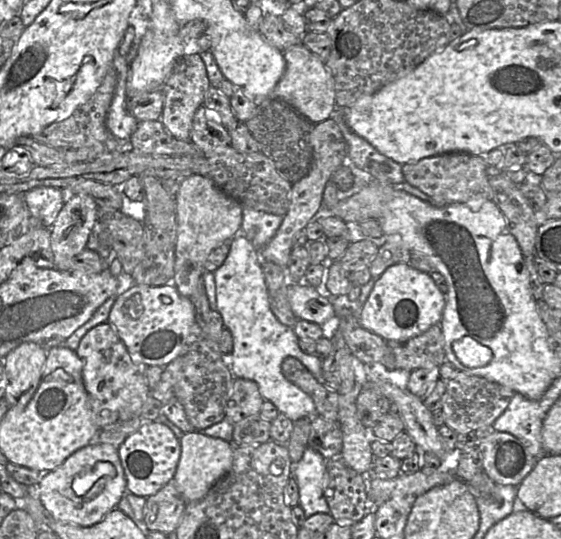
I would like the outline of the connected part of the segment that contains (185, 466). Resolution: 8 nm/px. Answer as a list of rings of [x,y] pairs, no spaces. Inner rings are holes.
[[[194,430],[180,439],[181,454],[173,482],[187,503],[202,499],[231,470],[234,445]]]

